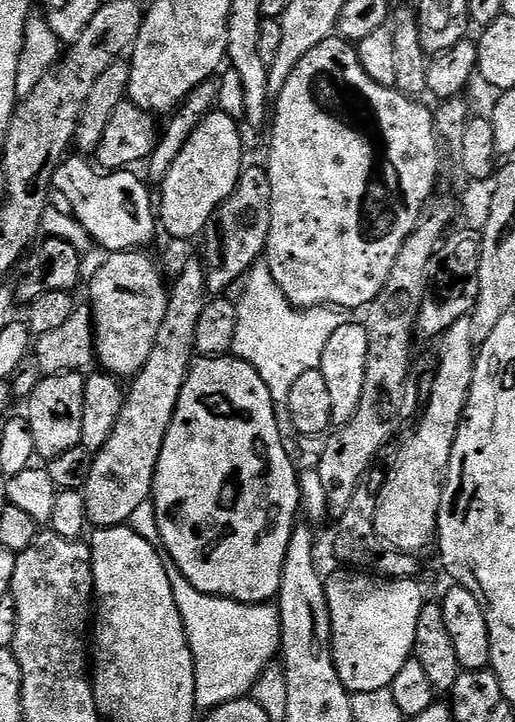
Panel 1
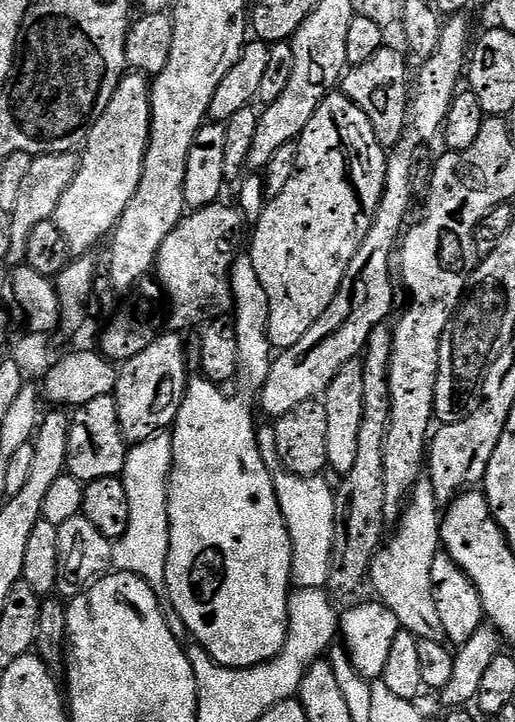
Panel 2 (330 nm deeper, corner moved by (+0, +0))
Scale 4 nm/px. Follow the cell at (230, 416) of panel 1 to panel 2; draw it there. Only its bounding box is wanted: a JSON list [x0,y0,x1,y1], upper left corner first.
[162,375,292,668]

